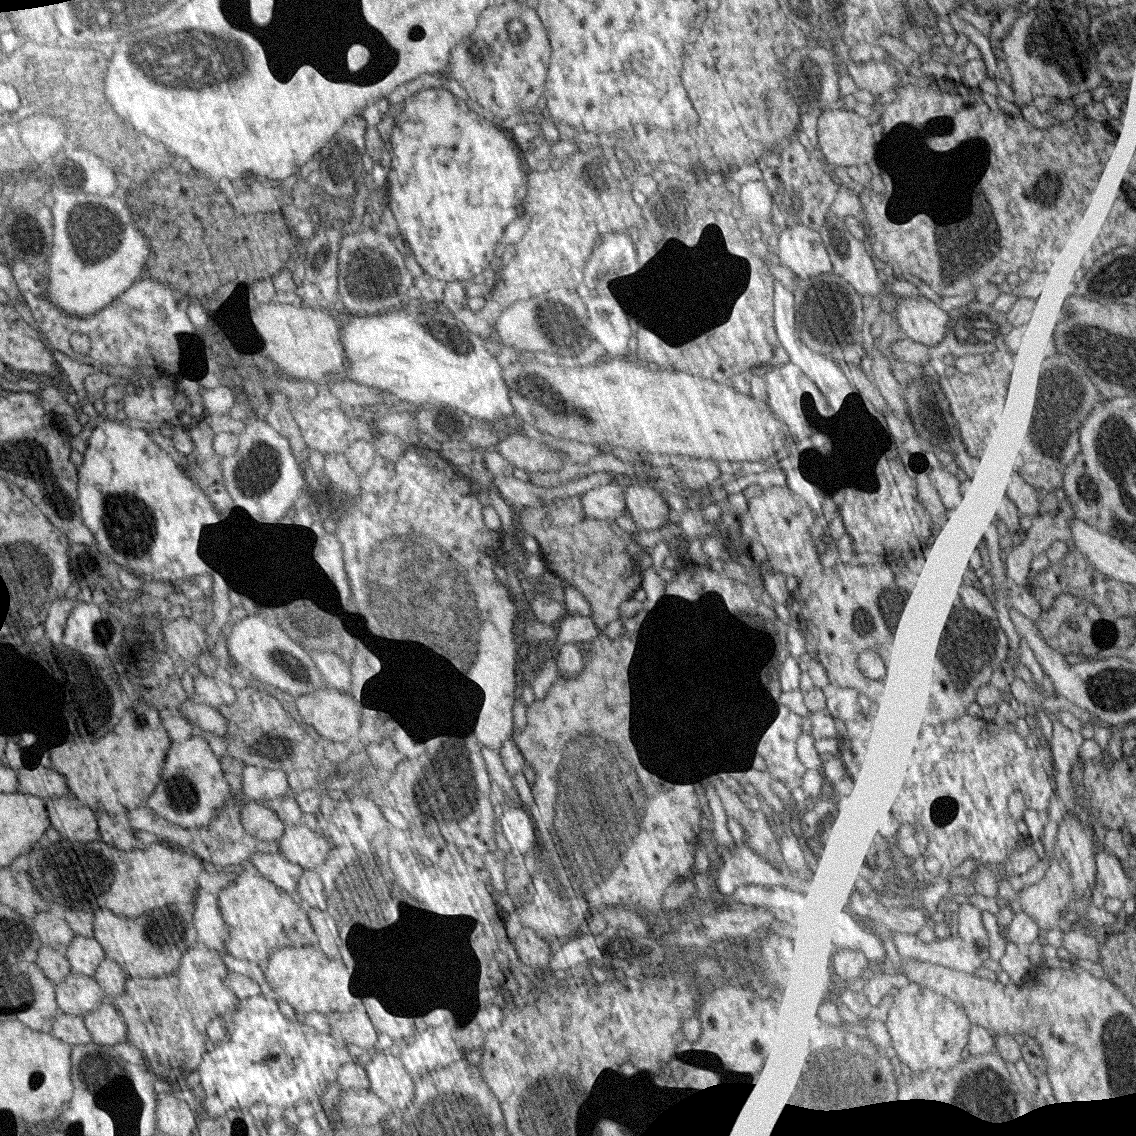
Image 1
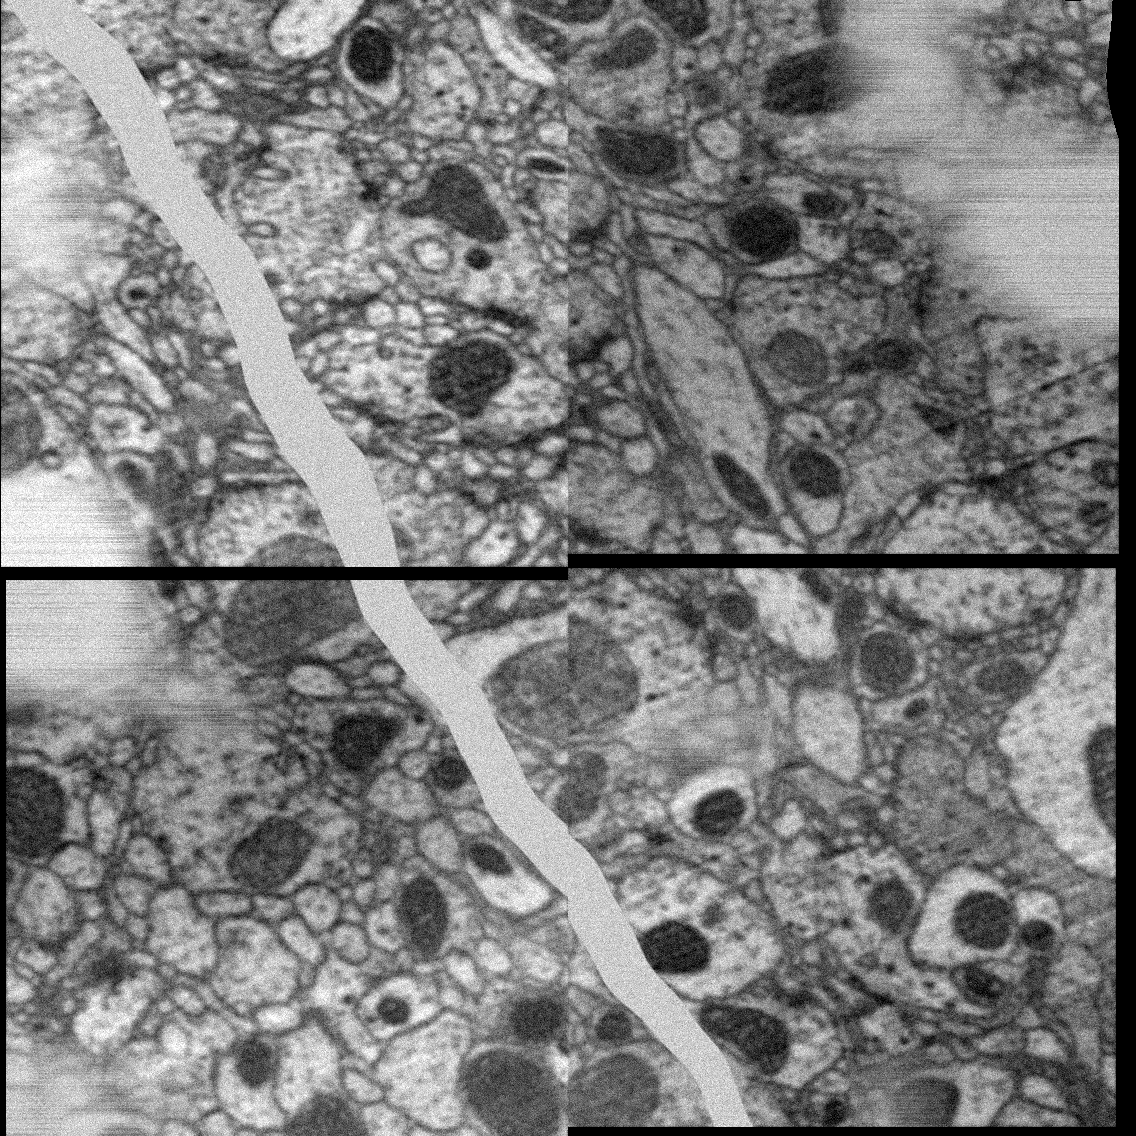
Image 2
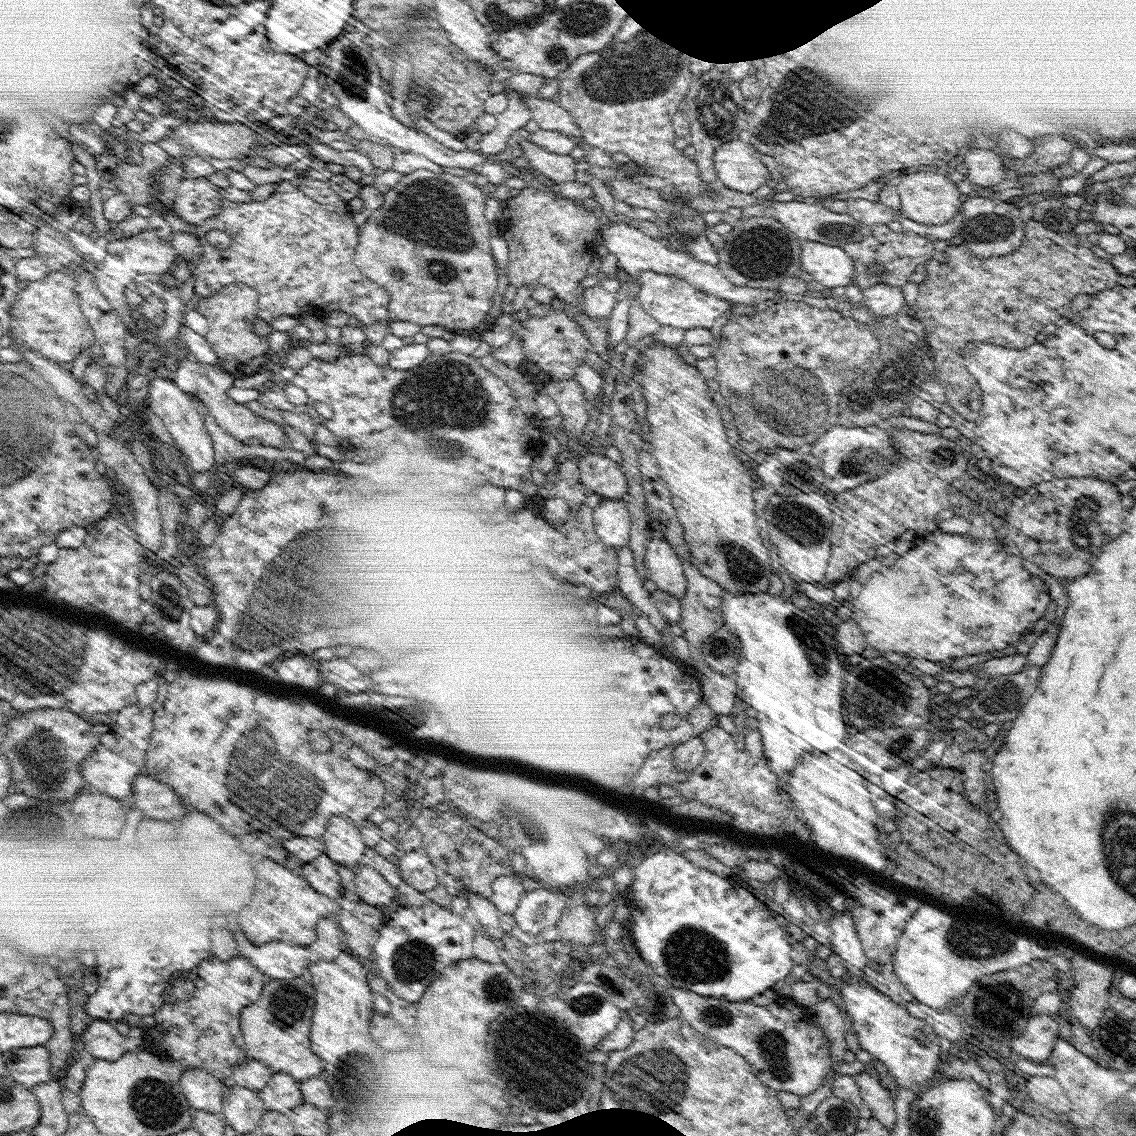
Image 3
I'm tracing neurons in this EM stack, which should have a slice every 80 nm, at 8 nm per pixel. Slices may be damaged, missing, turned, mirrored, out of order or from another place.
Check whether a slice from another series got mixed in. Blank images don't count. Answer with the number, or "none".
none

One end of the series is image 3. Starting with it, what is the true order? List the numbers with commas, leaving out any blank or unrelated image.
3, 1, 2

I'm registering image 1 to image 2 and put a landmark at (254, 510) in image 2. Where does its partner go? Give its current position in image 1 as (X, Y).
(673, 838)

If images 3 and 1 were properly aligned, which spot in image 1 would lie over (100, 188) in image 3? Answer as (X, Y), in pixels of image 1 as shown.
(1047, 952)

